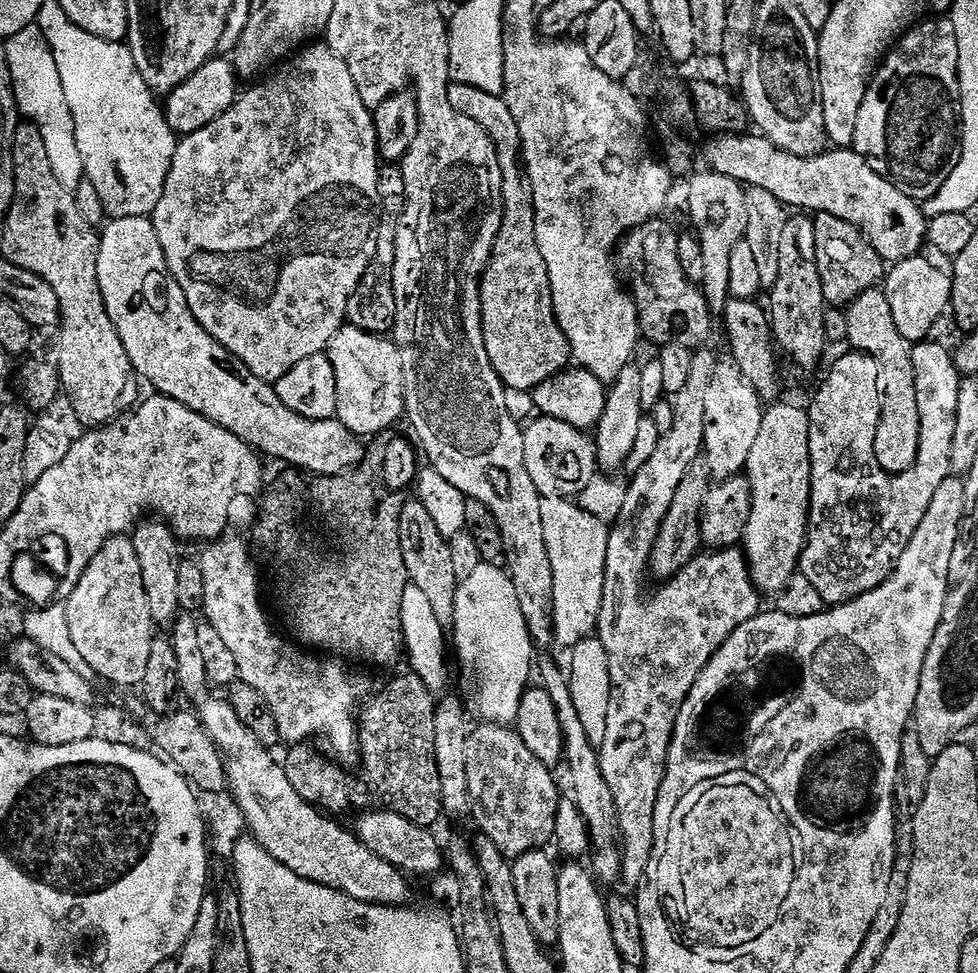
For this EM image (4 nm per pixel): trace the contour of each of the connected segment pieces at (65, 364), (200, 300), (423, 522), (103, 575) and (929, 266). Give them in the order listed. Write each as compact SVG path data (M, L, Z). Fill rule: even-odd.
M31 122L21 123L16 132L14 142L14 166L16 167L16 200L8 221L2 226L4 232L4 256L17 269L25 268L38 274L50 286L54 286L54 294L58 294L62 323L60 331L60 382L66 396L72 399L72 408L76 416L88 430L95 430L120 419L126 412L132 411L142 399L140 393L141 377L137 376L130 362L130 354L126 354L126 346L122 346L122 338L106 310L106 302L102 296L98 282L98 252L100 238L97 229L92 229L90 221L84 217L80 204L73 193L54 176L54 166L50 166L50 158L46 154L46 142L42 142L40 129Z
M316 42L311 46L305 47L303 50L295 53L287 62L281 63L271 75L264 79L256 82L261 82L261 84L254 85L245 96L243 93L243 95L230 106L230 110L226 110L221 116L214 118L214 122L210 122L210 126L202 126L202 130L191 132L190 135L183 137L183 139L177 143L174 162L170 166L170 174L166 178L166 186L162 190L162 198L158 198L158 206L152 211L150 219L154 226L154 230L158 234L158 242L162 242L162 250L166 254L170 270L174 274L178 286L182 286L182 290L186 294L186 302L190 306L194 318L198 318L198 322L202 327L204 327L217 342L222 346L226 346L228 350L233 352L258 378L262 378L269 382L275 382L282 379L290 370L294 370L294 366L298 366L298 362L302 362L302 358L321 355L321 353L327 349L328 344L334 338L334 334L337 330L344 327L346 323L348 305L344 302L347 302L347 300L352 297L352 287L357 283L358 270L363 269L368 261L374 258L374 254L378 250L378 230L380 229L380 195L378 194L378 186L380 185L382 161L380 152L376 148L376 121L374 119L373 109L368 108L366 102L362 102L362 94L358 94L358 86L354 82L353 76L350 74L350 66L346 66L346 62L342 62L342 58L338 58L338 54L334 54L334 50L329 48L327 43ZM328 299L340 300L340 304L323 304L323 300Z
M409 498L402 506L400 515L400 541L402 558L406 561L406 570L411 584L424 590L430 598L431 609L442 628L451 629L455 622L455 596L461 577L454 574L453 555L449 537L438 530L430 510L418 498Z
M127 535L115 536L105 542L102 550L94 554L90 566L86 566L74 594L66 597L64 609L70 622L70 634L74 634L74 646L78 646L78 654L82 654L84 668L89 673L97 672L102 679L109 680L120 688L143 685L146 665L150 662L154 625L146 598L146 586L142 586L142 566L138 566L138 550L134 550L131 538Z
M915 256L897 261L887 273L884 291L890 298L891 313L898 332L911 344L921 343L929 336L932 326L949 309L952 298L952 279L928 259Z

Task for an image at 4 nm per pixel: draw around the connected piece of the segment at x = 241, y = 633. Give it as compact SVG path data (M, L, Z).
M225 534L219 540L205 543L204 553L198 556L206 586L203 619L210 626L214 626L214 630L218 630L218 635L226 642L226 647L234 653L240 679L246 682L246 686L254 686L254 690L258 690L258 694L266 698L270 710L274 710L280 738L285 745L295 746L312 742L312 739L321 740L326 747L332 748L331 755L341 765L357 763L360 760L358 709L369 699L373 691L371 682L364 676L352 677L340 665L343 663L339 659L313 654L297 646L291 639L283 640L276 633L276 628L272 625L263 602L260 601L260 572L252 561L252 552L242 537L232 535Z

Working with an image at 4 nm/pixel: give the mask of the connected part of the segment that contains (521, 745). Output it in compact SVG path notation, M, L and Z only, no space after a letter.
M487 722L480 726L481 728L473 727L466 750L466 778L470 778L470 794L475 811L480 811L480 817L476 820L479 831L486 838L490 838L494 846L498 846L503 856L509 858L548 846L544 844L551 845L556 835L556 815L562 799L562 793L556 789L556 780L552 777L553 769L548 768L530 752L515 727Z

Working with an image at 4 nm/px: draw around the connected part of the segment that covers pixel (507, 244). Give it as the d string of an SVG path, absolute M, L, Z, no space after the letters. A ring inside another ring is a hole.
M452 82L448 86L448 97L450 106L458 110L458 114L474 118L478 126L492 135L498 166L504 175L504 221L480 282L480 309L486 354L498 378L507 389L527 393L546 378L563 372L573 363L573 359L570 342L556 321L550 274L542 258L542 250L538 250L532 189L527 179L522 178L522 141L518 122L514 122L514 114L510 114L503 95L486 94L486 90L481 88Z

